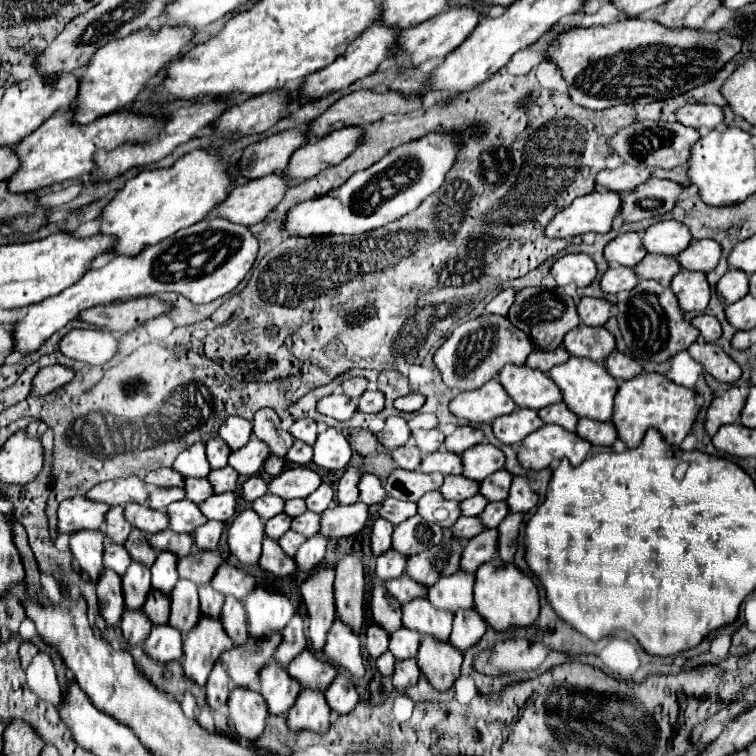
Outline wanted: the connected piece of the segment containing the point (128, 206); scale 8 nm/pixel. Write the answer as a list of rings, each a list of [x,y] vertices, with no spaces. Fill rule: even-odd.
[[[194,150],[168,170],[142,170],[136,178],[130,178],[100,214],[102,224],[98,232],[116,238],[114,248],[108,248],[106,254],[138,256],[146,246],[158,244],[166,236],[200,222],[218,200],[224,200],[232,186],[230,176],[226,176],[228,166],[214,150]]]

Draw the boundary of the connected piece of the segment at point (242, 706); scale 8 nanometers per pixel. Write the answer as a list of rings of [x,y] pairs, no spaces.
[[[232,688],[228,696],[228,724],[232,724],[238,738],[248,742],[258,740],[264,732],[268,712],[266,702],[258,692],[246,688]]]

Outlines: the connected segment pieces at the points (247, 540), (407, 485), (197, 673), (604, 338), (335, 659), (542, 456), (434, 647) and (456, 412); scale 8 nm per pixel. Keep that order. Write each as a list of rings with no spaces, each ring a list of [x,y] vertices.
[[[242,510],[234,516],[228,528],[228,548],[240,560],[240,564],[250,566],[258,562],[264,540],[264,522],[254,510]]]
[[[402,468],[394,470],[384,488],[388,492],[388,496],[396,498],[396,500],[410,500],[410,502],[418,502],[420,496],[424,496],[430,490],[438,490],[442,486],[444,476],[442,474],[424,474],[424,472],[406,472]]]
[[[202,616],[198,624],[184,636],[184,678],[204,686],[212,666],[226,648],[232,648],[232,644],[226,632],[222,632],[222,624]]]
[[[580,324],[564,336],[562,346],[570,356],[604,362],[604,358],[616,348],[616,340],[606,328],[586,328]]]
[[[338,618],[334,620],[322,652],[326,654],[326,658],[332,664],[342,666],[344,670],[348,670],[356,678],[364,678],[366,668],[364,668],[364,662],[362,662],[360,640],[350,630],[348,624],[342,624],[342,620],[338,620]]]
[[[544,424],[540,430],[532,432],[530,436],[526,436],[526,440],[522,440],[522,446],[516,452],[516,458],[524,470],[542,470],[542,468],[548,468],[552,460],[562,460],[562,458],[568,458],[572,466],[578,466],[586,458],[588,450],[590,450],[590,444],[586,444],[586,440],[578,438],[574,432],[566,432],[564,428]]]
[[[420,636],[420,648],[416,654],[418,668],[422,676],[436,688],[436,690],[448,690],[452,688],[454,680],[460,676],[460,664],[462,664],[462,652],[454,652],[450,644],[434,644],[430,636]]]
[[[498,380],[486,382],[482,388],[474,392],[462,392],[454,400],[450,400],[450,414],[462,420],[468,420],[472,424],[492,422],[498,416],[510,414],[516,404],[502,392],[502,386],[498,386]]]

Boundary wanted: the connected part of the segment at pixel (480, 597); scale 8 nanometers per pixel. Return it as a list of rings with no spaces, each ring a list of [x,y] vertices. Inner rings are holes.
[[[486,562],[478,568],[474,576],[474,608],[486,620],[490,628],[496,632],[506,632],[506,628],[518,626],[526,628],[532,626],[538,618],[540,604],[538,604],[538,590],[530,576],[522,574],[514,564],[502,562]]]

